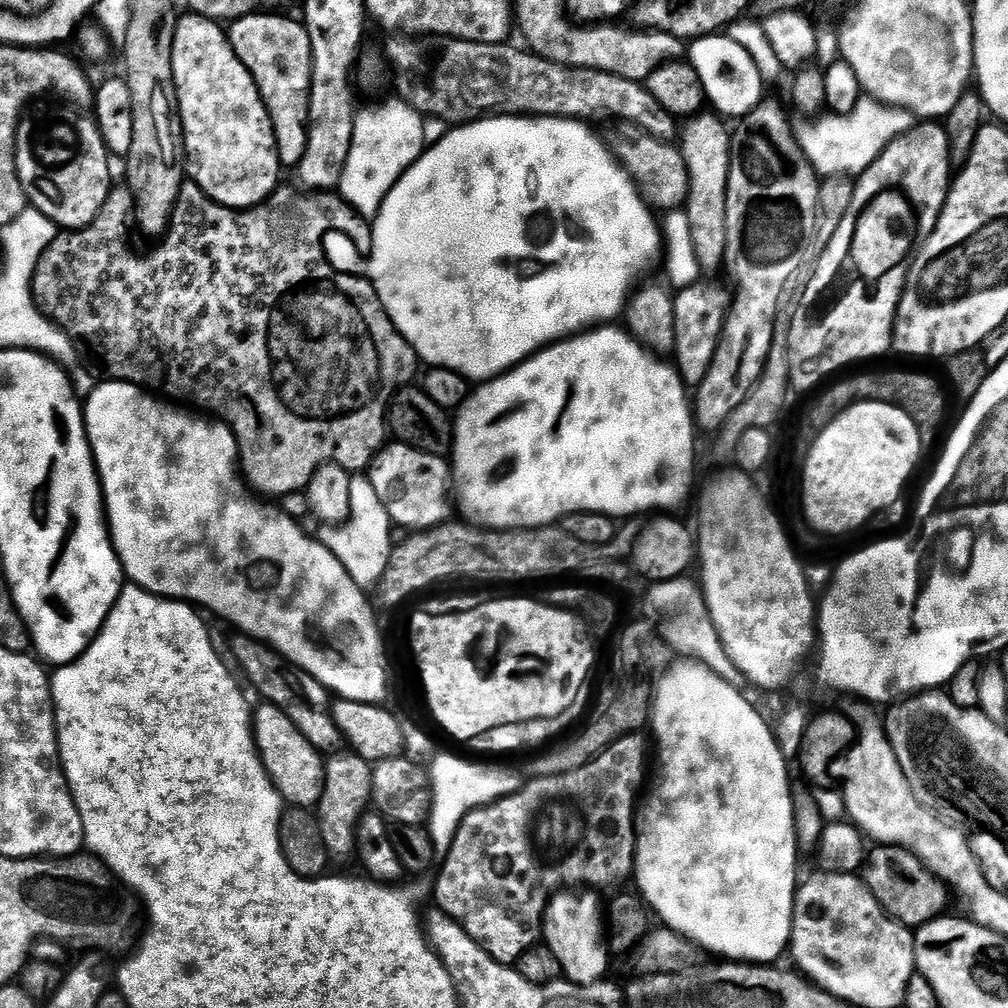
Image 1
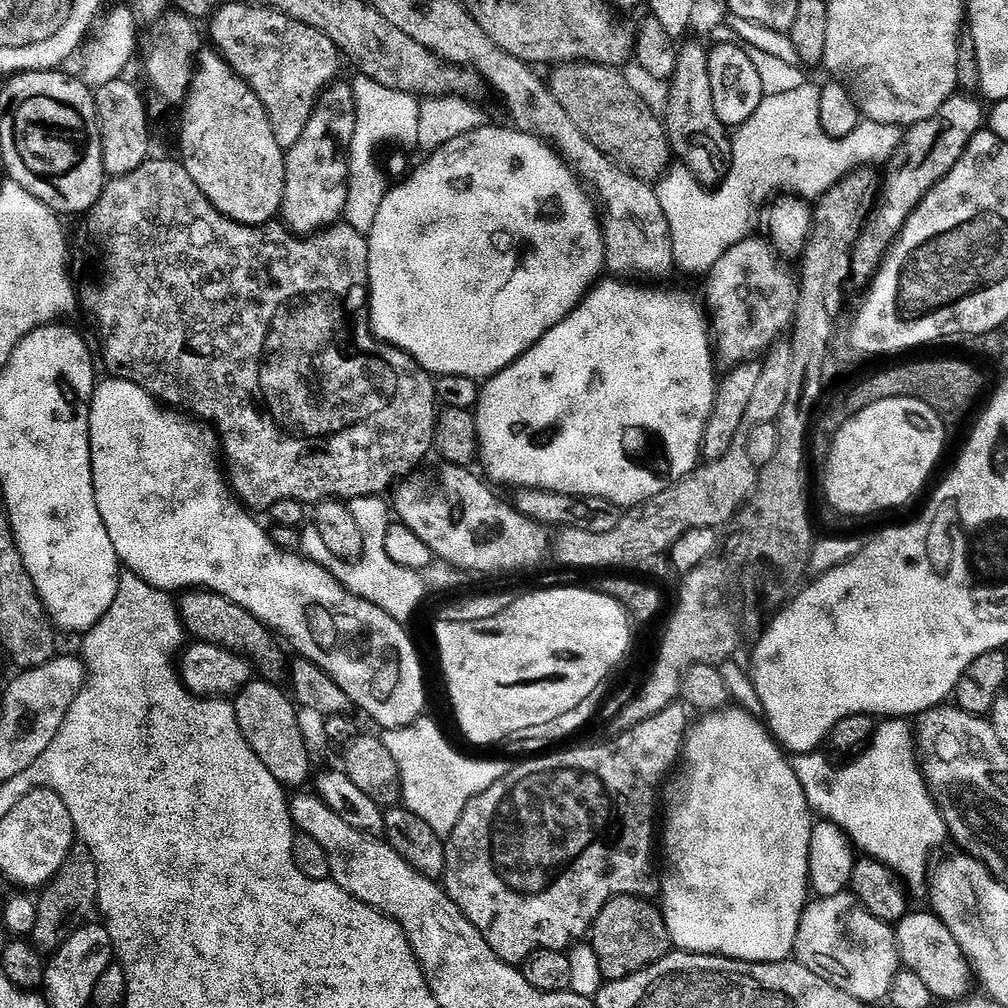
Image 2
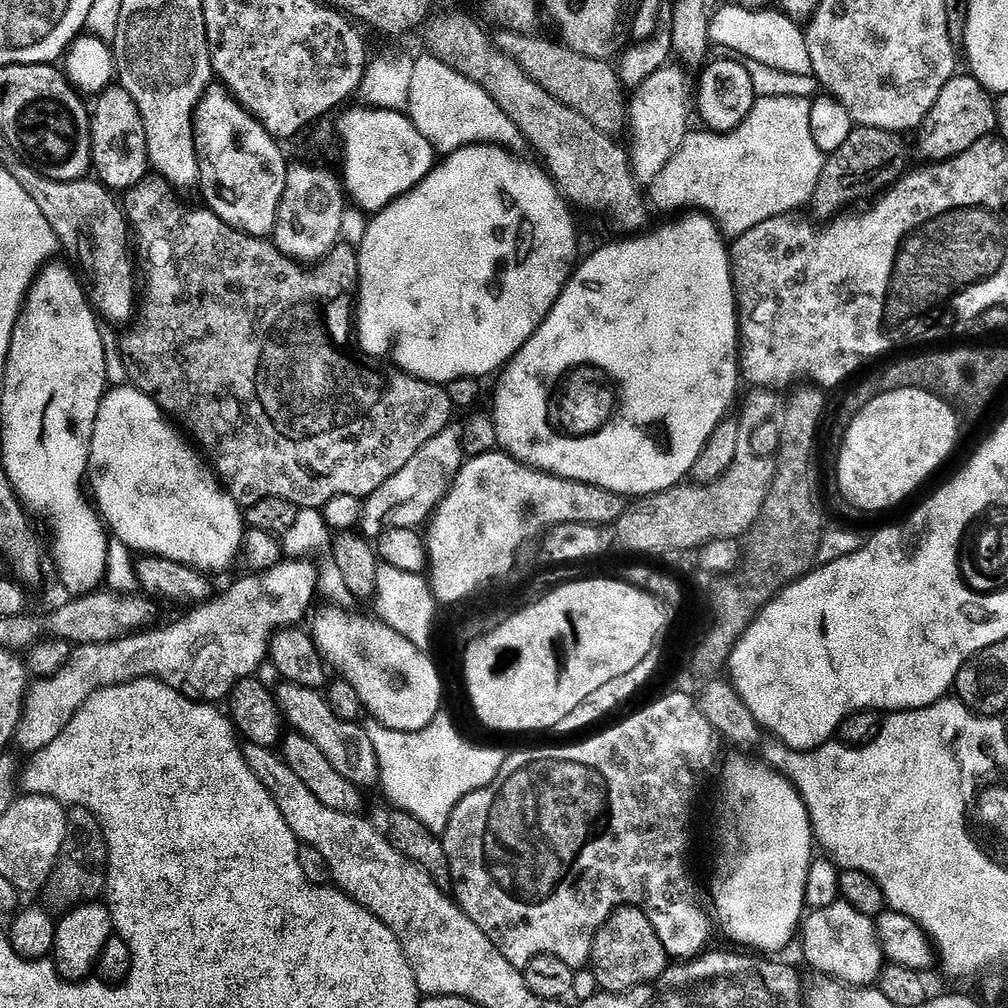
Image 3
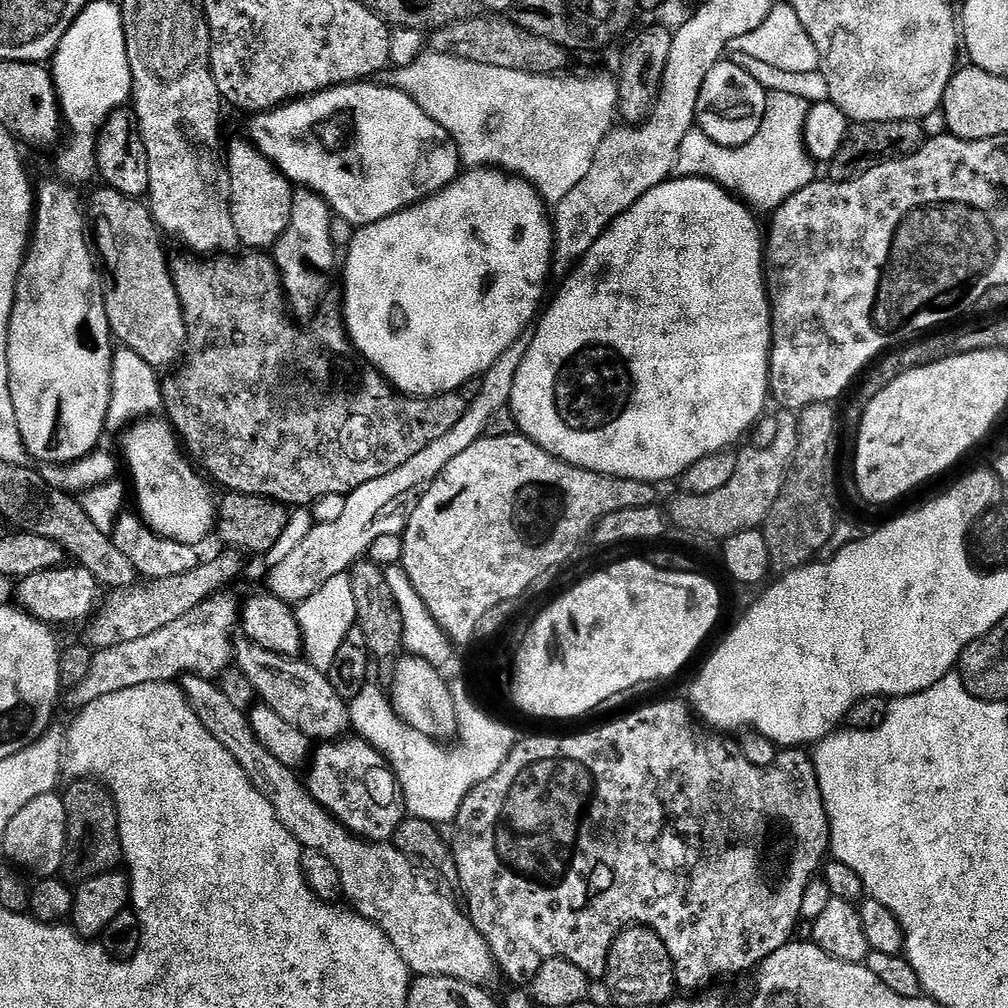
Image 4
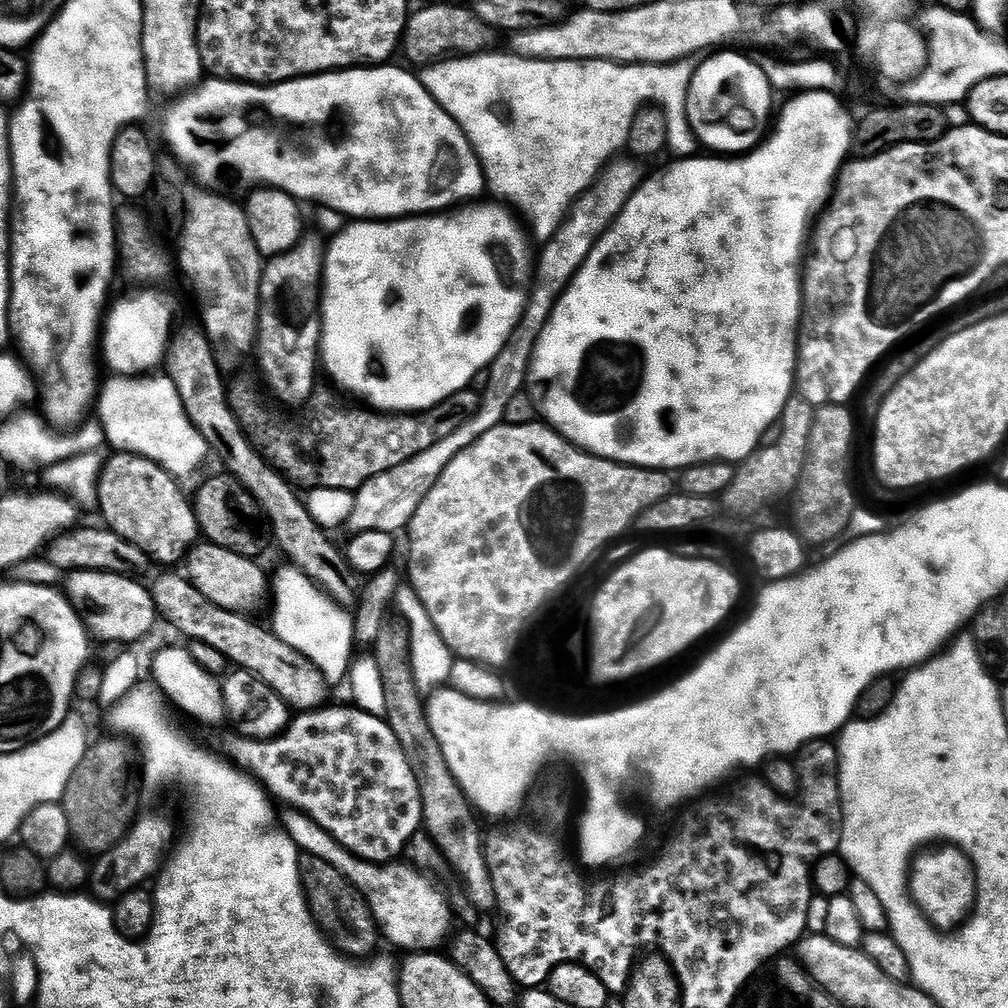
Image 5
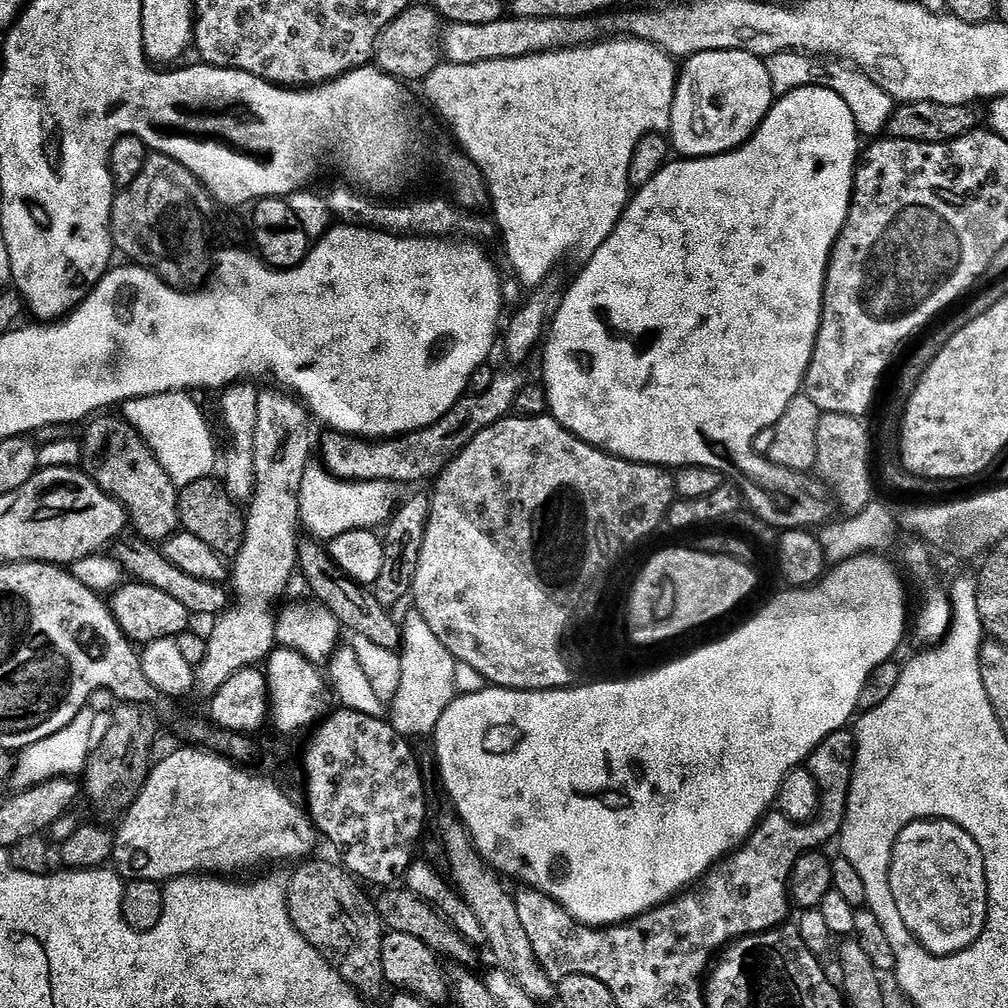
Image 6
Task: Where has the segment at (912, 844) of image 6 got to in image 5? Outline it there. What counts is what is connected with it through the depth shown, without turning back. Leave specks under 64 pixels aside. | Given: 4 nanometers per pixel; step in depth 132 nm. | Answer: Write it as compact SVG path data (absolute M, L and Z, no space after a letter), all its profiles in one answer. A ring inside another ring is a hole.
M946 846L925 851L912 861L910 895L920 913L928 919L933 928L959 929L975 907L976 872L972 869L972 863L959 848Z

